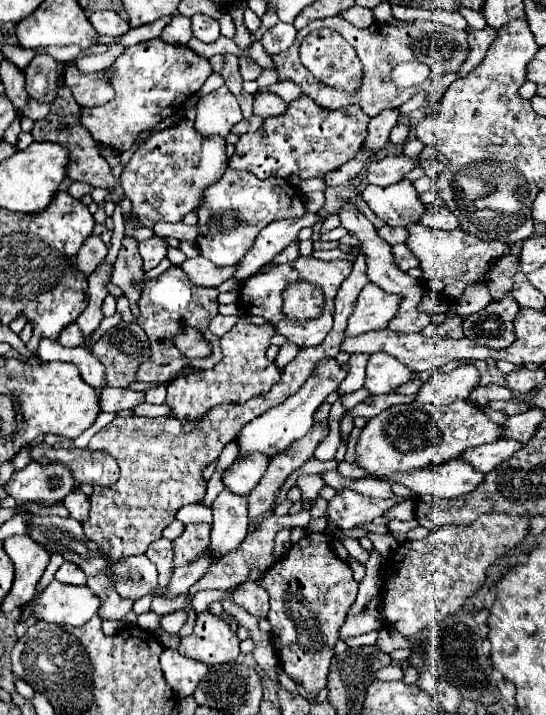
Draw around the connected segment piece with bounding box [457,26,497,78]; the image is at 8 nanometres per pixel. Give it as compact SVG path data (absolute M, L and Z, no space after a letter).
M487 26L483 30L469 30L469 44L471 44L471 54L467 56L465 64L461 66L461 70L457 72L457 76L467 76L473 68L477 68L477 64L481 64L481 60L485 58L485 52L491 48L493 40L497 38L497 32Z

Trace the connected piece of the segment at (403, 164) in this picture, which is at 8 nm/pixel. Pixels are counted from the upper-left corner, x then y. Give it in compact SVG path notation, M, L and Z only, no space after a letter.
M389 156L383 160L373 160L367 168L367 180L375 186L389 186L399 182L415 164L419 164L419 158L411 160L405 156Z

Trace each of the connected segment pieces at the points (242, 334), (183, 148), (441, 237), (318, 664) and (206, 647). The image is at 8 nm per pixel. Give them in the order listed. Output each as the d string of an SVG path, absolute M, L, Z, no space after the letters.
M248 315L239 316L237 324L225 336L221 336L221 362L217 362L211 370L199 370L167 384L165 404L171 408L169 416L177 416L177 420L185 420L185 424L189 424L205 416L205 412L217 404L245 404L245 400L269 392L273 382L277 382L281 376L279 368L266 356L273 336L275 330L269 322L256 326L250 322Z
M181 120L179 124L153 134L133 156L127 168L121 174L121 186L125 196L133 204L133 216L141 220L141 226L153 228L157 222L183 222L183 216L195 212L201 206L201 196L205 196L205 188L215 184L227 170L227 154L225 140L221 136L205 138L195 132L191 120Z
M413 222L413 224L407 224L405 230L409 232L409 238L405 244L417 256L419 266L423 270L421 280L431 292L441 295L442 298L445 297L448 301L459 300L467 284L485 282L489 264L509 252L509 244L503 244L499 240L483 242L459 228L445 232L445 230L425 228L425 224L421 222Z
M311 532L293 544L289 554L265 572L261 586L271 596L267 620L271 624L271 640L283 672L299 682L305 692L319 694L327 684L339 628L345 622L349 606L355 602L357 582L351 566L333 552L329 534Z
M203 612L195 622L193 632L187 638L181 638L177 650L187 658L213 666L225 660L237 660L239 640L235 632L229 630L227 622L211 612Z

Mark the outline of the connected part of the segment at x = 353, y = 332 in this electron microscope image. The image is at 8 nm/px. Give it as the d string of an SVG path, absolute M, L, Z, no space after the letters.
M367 284L357 298L357 304L349 316L345 336L359 336L371 330L385 330L389 320L399 310L401 296L385 292L375 284Z

